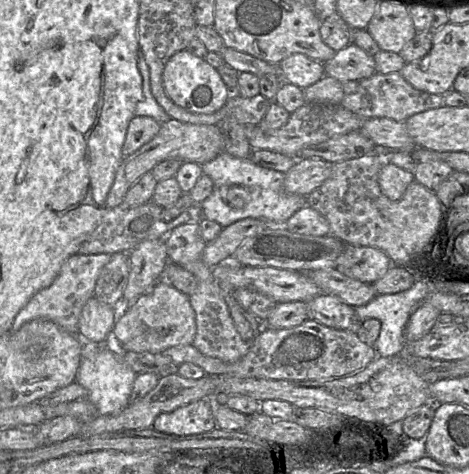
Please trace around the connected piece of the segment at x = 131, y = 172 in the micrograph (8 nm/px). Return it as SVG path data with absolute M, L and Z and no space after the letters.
M173 118L160 124L160 130L152 140L131 155L123 158L107 195L107 208L122 204L126 193L140 177L150 172L158 163L164 160L178 159L182 163L195 162L202 165L224 152L225 139L218 125L191 124Z

